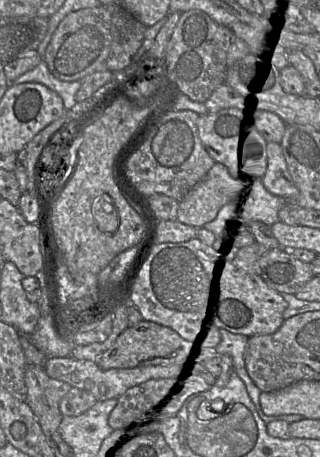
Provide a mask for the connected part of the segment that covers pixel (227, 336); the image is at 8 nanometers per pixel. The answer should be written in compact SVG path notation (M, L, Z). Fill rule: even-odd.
M224 333L224 343L220 347L217 356L220 361L222 355L231 355L237 375L245 384L248 395L252 400L256 411L260 418L268 424L271 421L279 421L279 418L266 415L260 405L261 390L255 385L250 378L245 367L245 349L248 344L249 337L233 333Z

